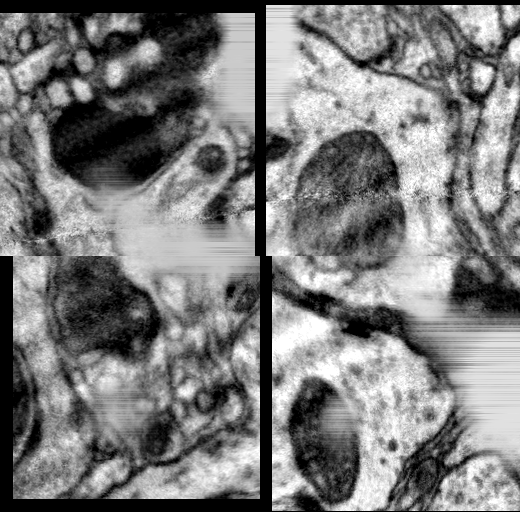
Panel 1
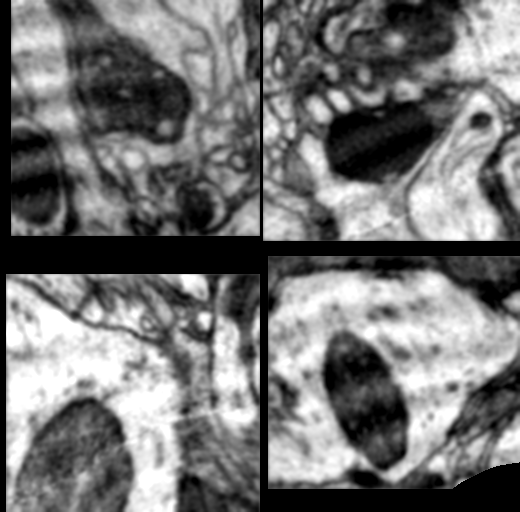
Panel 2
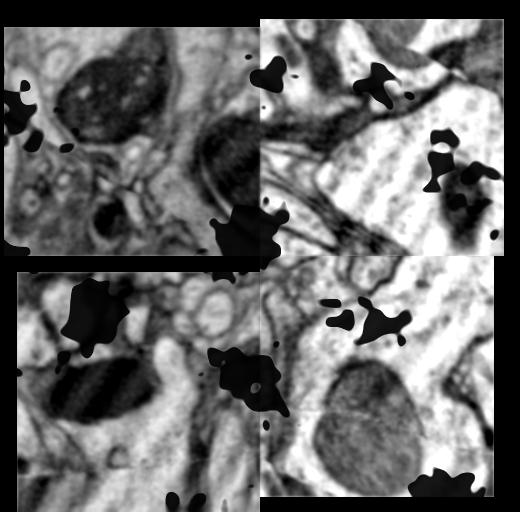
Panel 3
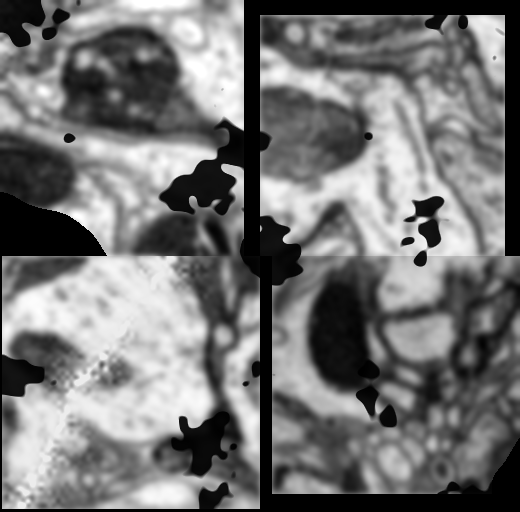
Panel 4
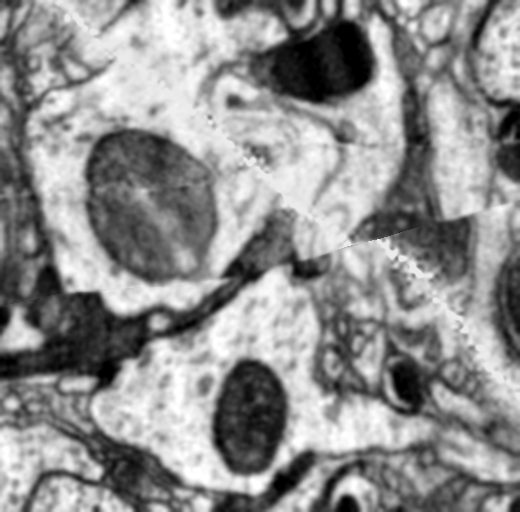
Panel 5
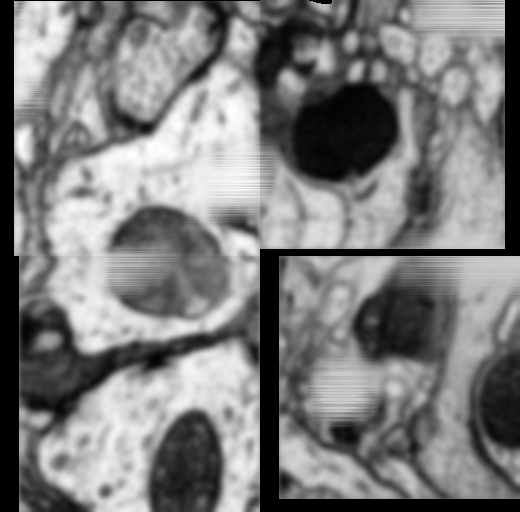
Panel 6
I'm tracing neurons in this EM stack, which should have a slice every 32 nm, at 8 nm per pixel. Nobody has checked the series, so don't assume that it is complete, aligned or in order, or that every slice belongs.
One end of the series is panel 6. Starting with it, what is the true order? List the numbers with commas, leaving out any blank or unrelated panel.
6, 1, 2, 5, 4, 3

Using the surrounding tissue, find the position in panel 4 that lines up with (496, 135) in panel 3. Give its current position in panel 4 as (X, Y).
(145, 423)

